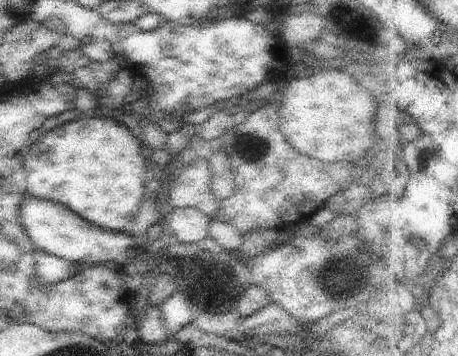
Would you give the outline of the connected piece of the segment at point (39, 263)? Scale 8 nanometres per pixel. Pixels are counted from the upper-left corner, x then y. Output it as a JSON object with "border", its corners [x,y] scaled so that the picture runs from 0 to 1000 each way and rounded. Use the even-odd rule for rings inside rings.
{"border":[[[74,697],[72,725],[90,795],[127,798],[168,770],[168,747],[159,733],[105,713],[94,702]]]}

